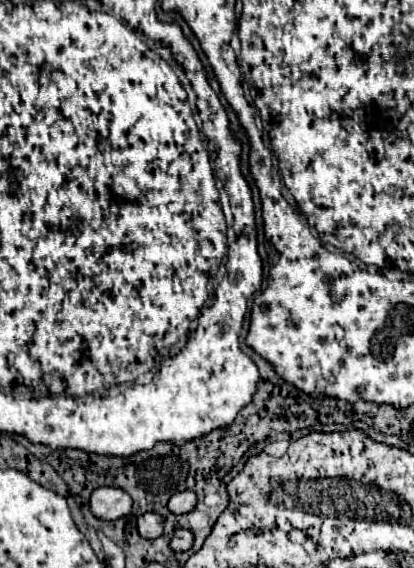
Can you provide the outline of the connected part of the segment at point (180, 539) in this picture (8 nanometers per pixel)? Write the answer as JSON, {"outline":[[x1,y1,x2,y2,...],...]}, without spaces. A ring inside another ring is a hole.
{"outline":[[179,528,179,530,175,530,175,534,173,534,173,540,171,540,171,548,173,548,175,552,183,552,183,550,189,550,189,548,193,546,193,540,195,540,195,536,193,536,193,532,191,532,191,530]]}

